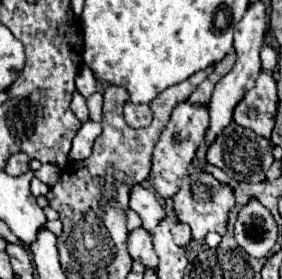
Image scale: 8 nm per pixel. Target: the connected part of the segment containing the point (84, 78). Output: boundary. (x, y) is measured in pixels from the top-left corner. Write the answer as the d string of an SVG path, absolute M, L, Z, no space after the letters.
M81 66L79 74L75 78L75 86L77 86L79 94L85 96L85 98L95 92L95 76L93 76L93 72L87 66Z

